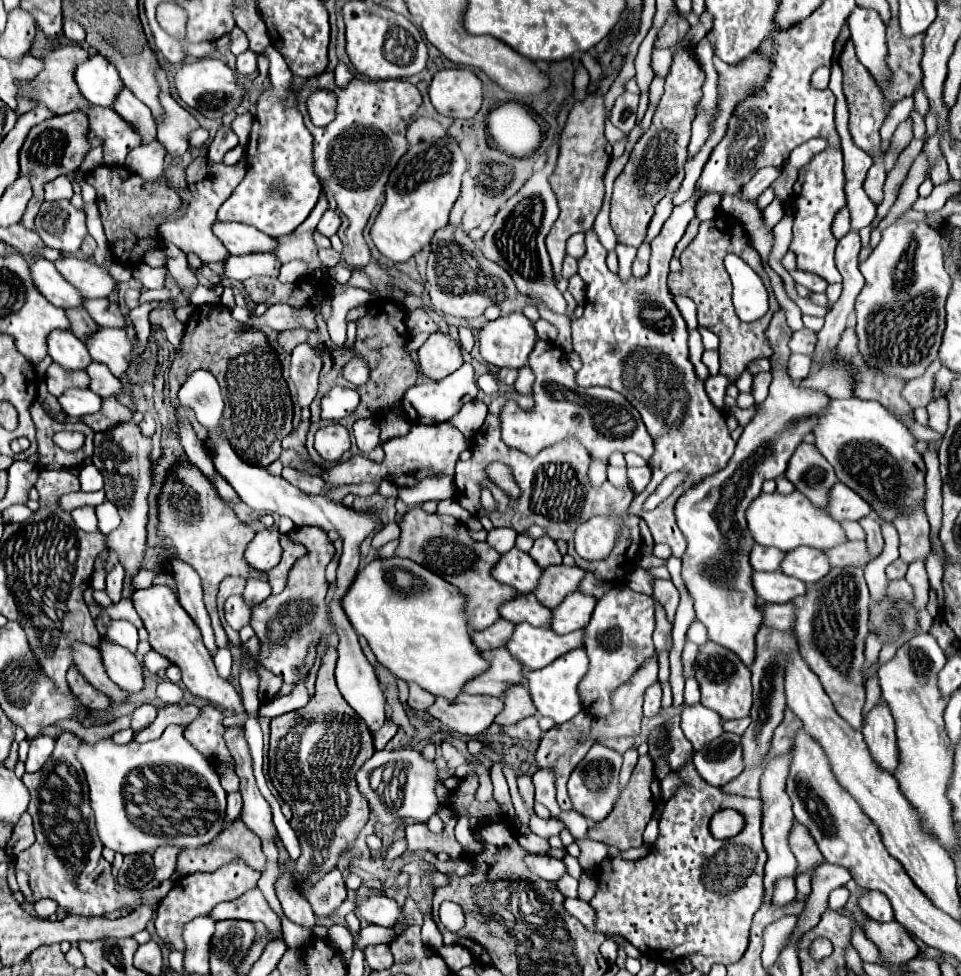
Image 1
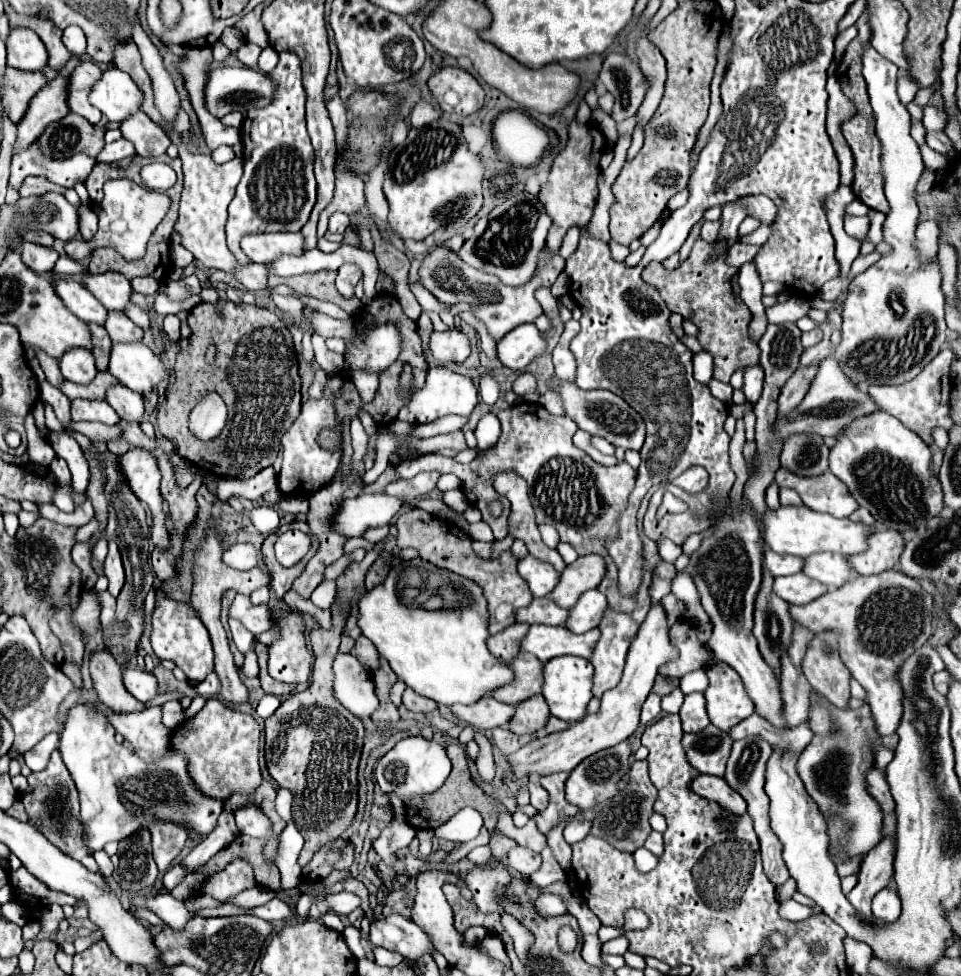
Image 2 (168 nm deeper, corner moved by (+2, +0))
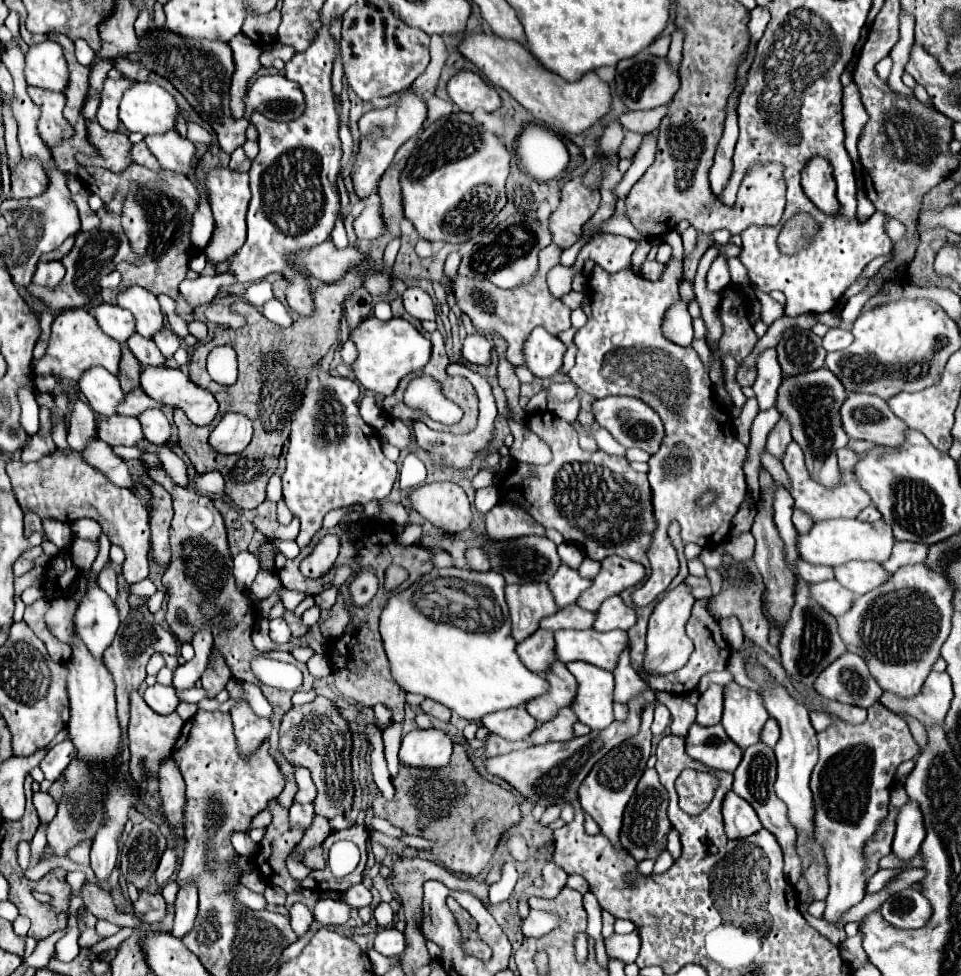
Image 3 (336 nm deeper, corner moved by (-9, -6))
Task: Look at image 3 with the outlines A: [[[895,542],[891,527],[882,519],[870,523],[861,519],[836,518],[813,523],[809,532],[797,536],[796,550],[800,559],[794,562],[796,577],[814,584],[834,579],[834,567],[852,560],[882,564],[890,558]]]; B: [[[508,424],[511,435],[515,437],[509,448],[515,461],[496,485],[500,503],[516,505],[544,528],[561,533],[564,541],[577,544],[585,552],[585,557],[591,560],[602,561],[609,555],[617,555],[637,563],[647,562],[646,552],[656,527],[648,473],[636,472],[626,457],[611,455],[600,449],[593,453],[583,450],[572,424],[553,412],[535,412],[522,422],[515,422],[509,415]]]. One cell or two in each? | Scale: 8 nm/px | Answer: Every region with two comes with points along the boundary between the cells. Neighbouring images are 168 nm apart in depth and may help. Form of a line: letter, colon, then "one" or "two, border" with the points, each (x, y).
A: two, border (800, 559), (817, 564), (833, 567)
B: two, border (524, 421), (526, 427), (548, 447), (551, 458), (543, 464), (515, 460)

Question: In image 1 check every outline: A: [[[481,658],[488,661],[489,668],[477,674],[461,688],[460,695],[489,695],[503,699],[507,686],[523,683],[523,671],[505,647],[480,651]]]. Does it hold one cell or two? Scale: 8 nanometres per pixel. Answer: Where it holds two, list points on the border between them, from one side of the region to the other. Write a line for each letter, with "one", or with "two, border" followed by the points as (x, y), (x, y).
A: one

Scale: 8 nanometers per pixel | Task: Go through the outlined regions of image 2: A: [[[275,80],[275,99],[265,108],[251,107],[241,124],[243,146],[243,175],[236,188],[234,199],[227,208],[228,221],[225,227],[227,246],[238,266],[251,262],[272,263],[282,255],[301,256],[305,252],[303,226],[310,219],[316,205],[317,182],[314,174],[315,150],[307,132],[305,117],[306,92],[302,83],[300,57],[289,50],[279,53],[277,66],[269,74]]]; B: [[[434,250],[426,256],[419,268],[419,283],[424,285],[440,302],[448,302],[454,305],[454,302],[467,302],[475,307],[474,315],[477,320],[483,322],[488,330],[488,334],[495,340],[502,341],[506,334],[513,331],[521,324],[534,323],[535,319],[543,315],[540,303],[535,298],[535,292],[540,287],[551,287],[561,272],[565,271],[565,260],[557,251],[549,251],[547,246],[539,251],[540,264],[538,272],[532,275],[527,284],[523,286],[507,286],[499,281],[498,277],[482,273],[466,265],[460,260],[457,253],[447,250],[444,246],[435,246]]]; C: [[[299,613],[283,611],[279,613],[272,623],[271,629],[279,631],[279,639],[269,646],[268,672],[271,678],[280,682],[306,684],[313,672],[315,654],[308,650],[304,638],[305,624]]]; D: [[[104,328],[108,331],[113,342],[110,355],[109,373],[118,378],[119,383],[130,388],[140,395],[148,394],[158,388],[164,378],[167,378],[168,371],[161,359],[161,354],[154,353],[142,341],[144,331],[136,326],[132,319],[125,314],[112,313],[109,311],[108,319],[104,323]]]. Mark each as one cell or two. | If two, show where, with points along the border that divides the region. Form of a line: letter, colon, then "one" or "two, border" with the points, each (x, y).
A: two, border (300, 231), (261, 232), (246, 235), (240, 241), (240, 247), (251, 261)
B: one
C: one
D: two, border (140, 341), (126, 342), (113, 343)

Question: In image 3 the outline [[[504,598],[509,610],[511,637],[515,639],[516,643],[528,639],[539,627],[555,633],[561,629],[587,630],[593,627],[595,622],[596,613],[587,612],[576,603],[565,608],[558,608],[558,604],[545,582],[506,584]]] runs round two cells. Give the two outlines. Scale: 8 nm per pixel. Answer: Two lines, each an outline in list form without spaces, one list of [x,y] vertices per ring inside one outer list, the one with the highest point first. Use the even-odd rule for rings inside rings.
[[[545,582],[506,584],[504,587],[511,625],[516,643],[528,639],[540,627],[540,620],[558,610]]]
[[[573,603],[565,608],[558,608],[555,614],[540,620],[542,629],[551,630],[553,633],[561,629],[587,630],[593,627],[596,613],[587,612]]]

